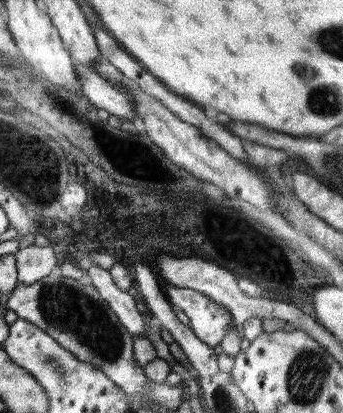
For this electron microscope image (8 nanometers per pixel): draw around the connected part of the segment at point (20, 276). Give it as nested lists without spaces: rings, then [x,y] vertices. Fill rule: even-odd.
[[[28,246],[18,250],[16,257],[17,282],[32,285],[48,276],[58,267],[58,258],[52,246]]]

